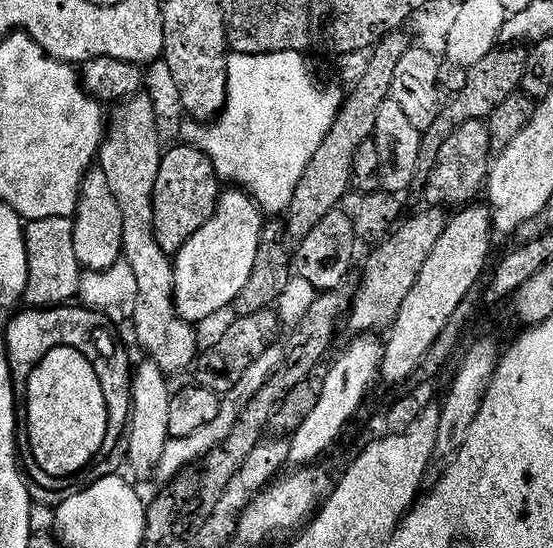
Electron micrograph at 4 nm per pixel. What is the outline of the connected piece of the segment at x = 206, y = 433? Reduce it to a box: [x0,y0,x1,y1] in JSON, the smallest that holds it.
[157,344,285,484]

